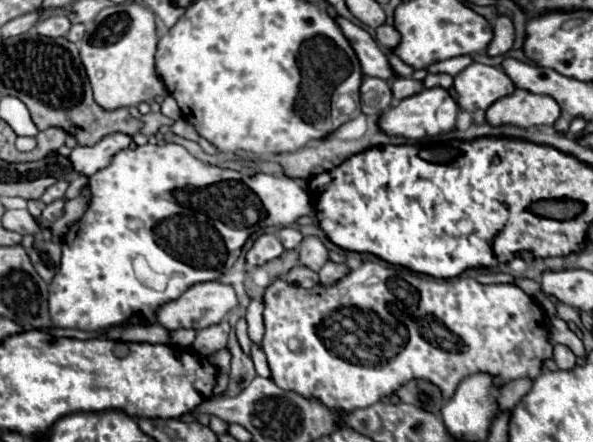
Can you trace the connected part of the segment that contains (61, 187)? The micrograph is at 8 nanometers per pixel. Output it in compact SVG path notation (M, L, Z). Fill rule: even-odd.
M59 181L57 185L53 185L53 187L49 187L43 195L41 195L41 201L47 205L47 203L51 203L51 201L55 201L55 199L63 199L65 197L65 191L67 191L67 181Z

